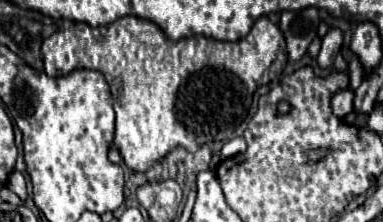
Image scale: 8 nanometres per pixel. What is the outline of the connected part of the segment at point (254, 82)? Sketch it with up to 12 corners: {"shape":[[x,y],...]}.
{"shape":[[75,22],[48,76],[106,76],[114,146],[146,172],[230,140],[284,38],[174,42],[154,22]]}

